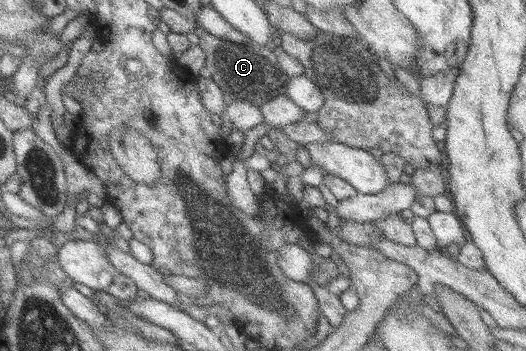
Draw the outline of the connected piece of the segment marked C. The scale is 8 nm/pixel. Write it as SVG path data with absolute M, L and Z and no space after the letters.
M199 32L198 48L205 56L204 75L223 92L226 103L239 100L260 107L264 102L285 94L288 76L279 68L274 52L259 45L232 43L212 34Z

